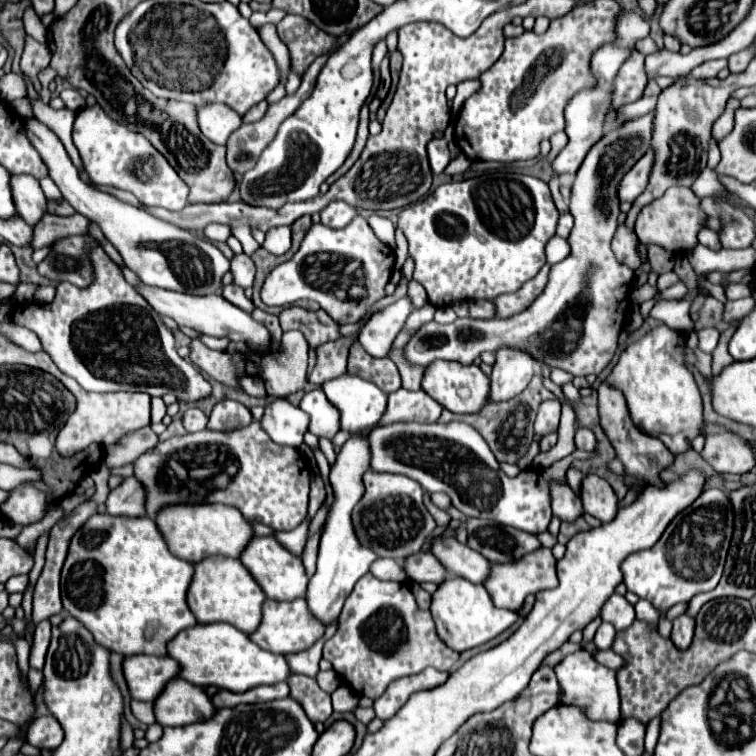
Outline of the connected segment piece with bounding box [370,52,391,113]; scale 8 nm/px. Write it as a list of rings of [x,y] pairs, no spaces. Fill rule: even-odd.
[[[387,52],[380,66],[381,84],[378,88],[378,91],[376,91],[376,97],[374,97],[374,99],[372,99],[372,103],[370,103],[370,111],[372,111],[372,113],[376,113],[376,111],[378,111],[391,86],[389,56],[390,53]]]

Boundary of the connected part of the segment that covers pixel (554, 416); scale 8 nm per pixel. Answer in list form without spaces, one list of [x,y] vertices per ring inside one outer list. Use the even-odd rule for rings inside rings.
[[[546,401],[540,405],[536,423],[534,423],[534,433],[538,437],[544,437],[548,433],[556,433],[560,423],[560,403],[556,401]]]

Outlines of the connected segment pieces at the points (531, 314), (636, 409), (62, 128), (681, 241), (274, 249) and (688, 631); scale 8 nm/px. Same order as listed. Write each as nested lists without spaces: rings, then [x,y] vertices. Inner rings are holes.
[[[654,111],[638,117],[624,121],[616,129],[608,131],[604,139],[592,145],[588,151],[584,163],[580,165],[580,171],[576,173],[574,185],[572,185],[572,201],[570,201],[570,213],[574,215],[574,227],[570,231],[570,237],[566,239],[570,245],[570,253],[564,261],[558,265],[550,267],[548,283],[544,291],[534,299],[534,303],[522,313],[522,315],[512,315],[508,319],[456,319],[450,325],[440,325],[436,321],[424,323],[416,333],[410,337],[410,341],[404,345],[402,355],[410,365],[430,365],[434,359],[446,359],[446,361],[460,361],[460,363],[474,363],[476,357],[484,351],[498,351],[500,347],[514,347],[528,351],[532,359],[538,363],[544,363],[550,369],[564,369],[574,377],[586,377],[590,373],[598,375],[614,357],[618,349],[618,333],[624,327],[626,315],[630,312],[632,303],[628,299],[630,293],[630,283],[634,279],[634,271],[630,271],[626,265],[618,263],[612,249],[610,241],[616,233],[618,227],[618,215],[620,215],[620,201],[616,197],[616,187],[620,179],[624,177],[626,171],[632,169],[632,165],[644,157],[648,151],[650,139],[652,139],[652,129],[654,129]]]
[[[660,325],[640,341],[628,345],[606,377],[610,387],[624,393],[632,423],[636,423],[640,431],[660,439],[674,455],[686,453],[692,447],[690,443],[704,431],[702,397],[692,373],[684,365],[684,345],[686,339],[680,331]]]
[[[30,99],[30,107],[32,107],[34,117],[36,117],[40,123],[48,125],[48,127],[62,139],[62,143],[69,157],[79,171],[80,178],[86,184],[91,185],[90,178],[83,168],[79,152],[72,140],[72,125],[74,125],[76,113],[70,111],[70,109],[58,109],[58,111],[56,111],[56,109],[52,109],[50,105],[42,103],[40,99]]]
[[[672,187],[660,199],[640,209],[634,229],[642,243],[660,245],[662,249],[678,255],[678,253],[688,253],[692,251],[692,247],[698,245],[696,235],[706,225],[706,221],[708,221],[708,215],[700,207],[700,197],[696,197],[688,187]]]
[[[272,227],[266,233],[266,241],[262,247],[274,255],[286,253],[290,249],[290,227]]]
[[[686,613],[676,617],[672,621],[672,633],[670,633],[672,643],[680,649],[686,649],[692,643],[692,637],[694,637],[694,619],[688,617]]]

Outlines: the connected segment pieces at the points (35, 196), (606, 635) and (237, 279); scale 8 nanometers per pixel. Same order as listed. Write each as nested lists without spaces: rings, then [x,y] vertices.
[[[12,175],[12,201],[30,227],[34,227],[46,213],[46,197],[38,179],[32,179],[32,175]]]
[[[602,623],[594,635],[594,643],[598,649],[610,649],[610,643],[614,641],[616,629],[610,623]]]
[[[236,255],[232,259],[232,273],[234,273],[234,283],[240,287],[252,287],[254,281],[254,263],[248,255]]]

